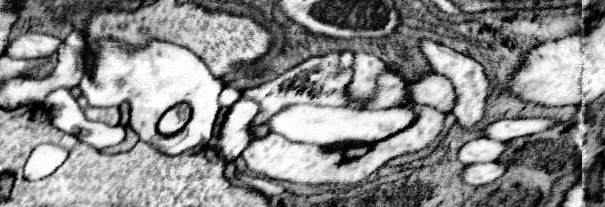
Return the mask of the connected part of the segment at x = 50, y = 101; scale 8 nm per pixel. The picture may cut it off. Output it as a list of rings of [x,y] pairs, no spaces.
[[[68,89],[52,91],[44,99],[42,109],[54,127],[98,150],[119,144],[126,135],[121,125],[111,127],[102,122],[88,121],[82,107]]]

